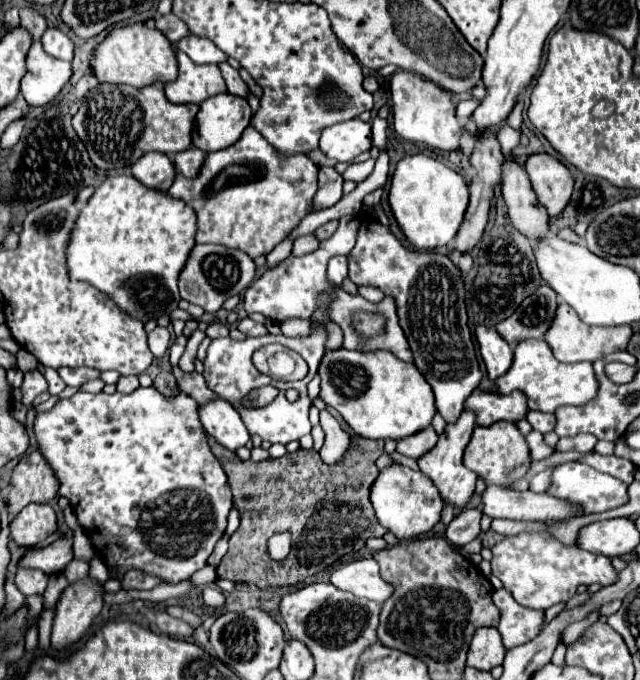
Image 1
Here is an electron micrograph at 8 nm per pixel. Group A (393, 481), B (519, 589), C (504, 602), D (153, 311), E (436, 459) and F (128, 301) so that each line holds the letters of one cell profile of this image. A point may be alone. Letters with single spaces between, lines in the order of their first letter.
A
B
C
D F
E

